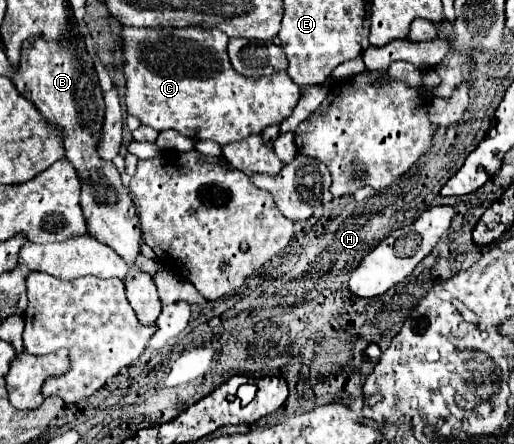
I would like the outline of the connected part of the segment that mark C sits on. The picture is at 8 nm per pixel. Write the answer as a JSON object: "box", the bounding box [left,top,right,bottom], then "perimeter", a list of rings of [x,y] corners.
{"box":[123,28,301,146],"perimeter":[[[123,28],[125,42],[125,106],[127,114],[141,120],[141,124],[155,130],[177,130],[193,140],[213,140],[221,146],[239,142],[251,134],[263,132],[267,126],[281,124],[297,106],[301,94],[299,86],[285,72],[275,72],[263,78],[245,78],[237,74],[227,56],[227,36],[221,30],[191,28]]]}

